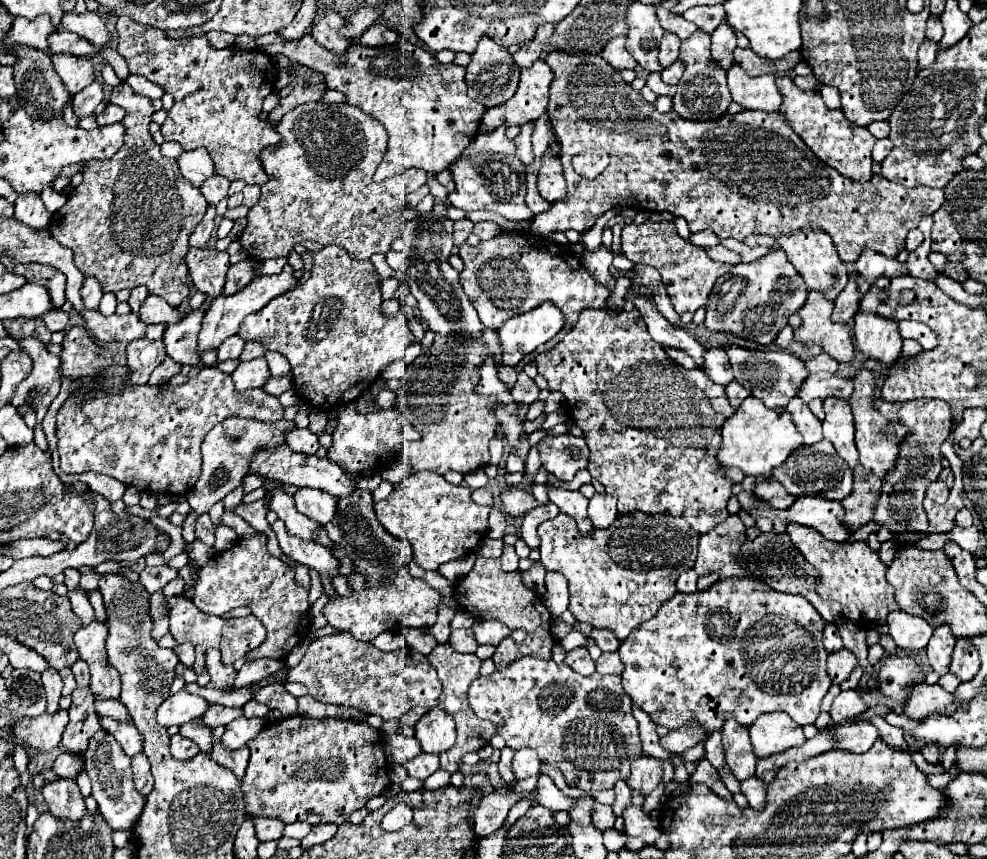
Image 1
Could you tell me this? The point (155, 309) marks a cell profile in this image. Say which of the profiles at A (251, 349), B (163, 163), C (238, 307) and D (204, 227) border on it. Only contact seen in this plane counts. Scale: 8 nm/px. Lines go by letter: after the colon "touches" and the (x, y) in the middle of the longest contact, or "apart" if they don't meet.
A: apart
B: touches (164, 300)
C: apart
D: apart

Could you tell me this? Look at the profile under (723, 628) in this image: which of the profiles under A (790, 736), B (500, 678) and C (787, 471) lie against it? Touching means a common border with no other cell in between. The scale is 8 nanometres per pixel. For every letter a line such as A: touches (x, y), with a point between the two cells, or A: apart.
A: touches (777, 711)
B: touches (624, 690)
C: apart

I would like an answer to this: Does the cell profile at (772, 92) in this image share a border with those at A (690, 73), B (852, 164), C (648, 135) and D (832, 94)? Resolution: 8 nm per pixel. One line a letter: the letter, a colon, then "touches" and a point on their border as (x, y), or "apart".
A: touches (728, 87)
B: touches (780, 93)
C: touches (762, 110)
D: apart

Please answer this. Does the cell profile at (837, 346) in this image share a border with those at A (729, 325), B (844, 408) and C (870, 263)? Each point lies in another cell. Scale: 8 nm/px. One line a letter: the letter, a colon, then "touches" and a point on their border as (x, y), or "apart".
A: touches (804, 303)
B: apart
C: apart

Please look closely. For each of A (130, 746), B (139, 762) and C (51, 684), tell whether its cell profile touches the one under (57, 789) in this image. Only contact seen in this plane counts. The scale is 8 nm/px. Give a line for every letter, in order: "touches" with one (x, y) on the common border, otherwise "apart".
A: apart
B: apart
C: apart

